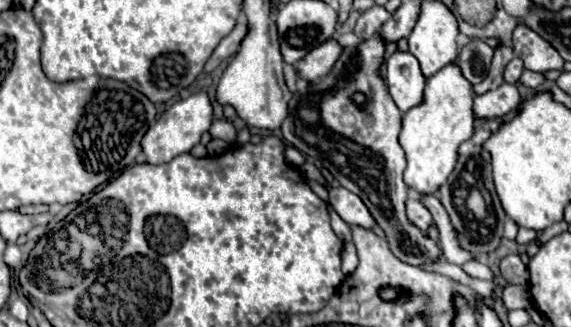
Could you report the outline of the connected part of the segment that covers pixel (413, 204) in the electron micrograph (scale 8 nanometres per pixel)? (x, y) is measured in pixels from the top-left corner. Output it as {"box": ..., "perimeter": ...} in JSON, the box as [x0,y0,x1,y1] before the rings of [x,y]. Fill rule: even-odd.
{"box":[406,197,434,231],"perimeter":[[[414,197],[408,199],[408,201],[406,201],[406,213],[408,213],[408,219],[410,219],[416,227],[420,227],[422,231],[428,229],[428,225],[434,223],[430,211],[424,207],[424,203],[422,203],[420,199],[414,199]]]}

